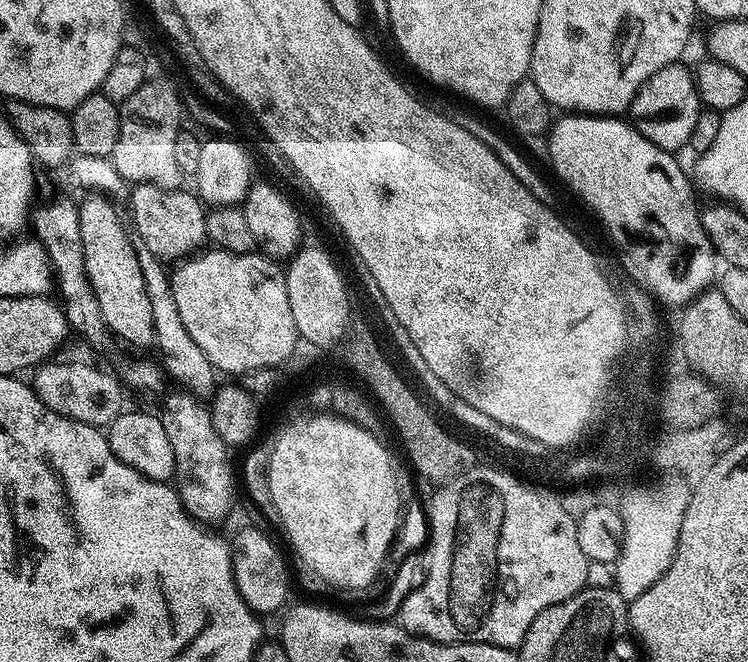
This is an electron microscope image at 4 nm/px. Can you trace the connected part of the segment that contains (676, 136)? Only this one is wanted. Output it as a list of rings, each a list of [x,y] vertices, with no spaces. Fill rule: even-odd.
[[[677,62],[662,66],[662,70],[646,78],[646,82],[632,99],[630,120],[647,140],[654,142],[654,146],[676,154],[679,153],[679,148],[688,148],[690,133],[693,132],[694,122],[698,122],[701,111],[693,69],[687,68],[684,62]]]

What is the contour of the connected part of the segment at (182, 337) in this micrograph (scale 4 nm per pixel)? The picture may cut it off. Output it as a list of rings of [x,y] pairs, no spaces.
[[[147,246],[134,248],[138,256],[138,266],[141,267],[143,282],[146,283],[147,297],[150,298],[151,313],[155,322],[155,347],[158,346],[162,362],[160,362],[163,371],[168,373],[180,383],[183,387],[201,394],[207,393],[215,385],[216,371],[212,363],[206,358],[202,350],[198,349],[198,344],[194,342],[190,334],[186,331],[186,326],[179,317],[178,306],[175,305],[171,277],[163,261],[151,253]]]

